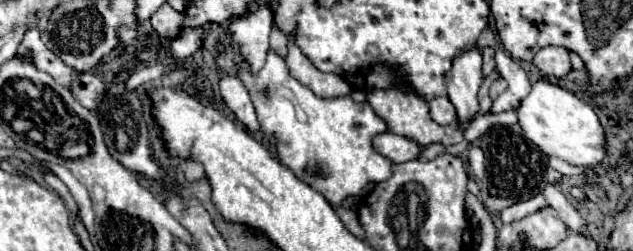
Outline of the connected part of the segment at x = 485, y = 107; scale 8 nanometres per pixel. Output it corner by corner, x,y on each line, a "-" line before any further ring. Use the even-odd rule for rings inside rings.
492,73
490,77
486,77
484,79
484,83
482,83
482,87
480,87
480,115
484,115
484,113
488,113
490,111
490,97
488,97
488,89
490,89
490,83
494,81
498,77
498,73

